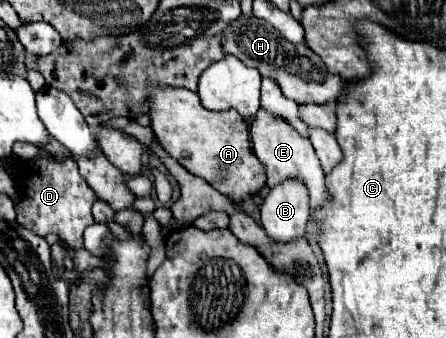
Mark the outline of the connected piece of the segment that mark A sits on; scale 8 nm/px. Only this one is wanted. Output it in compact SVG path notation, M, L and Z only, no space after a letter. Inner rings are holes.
M150 86L150 120L152 120L152 130L156 132L156 138L162 144L162 148L174 160L178 160L190 174L204 178L210 186L214 186L220 194L224 194L232 202L244 202L246 198L258 194L266 186L266 180L268 180L266 170L250 148L248 124L236 110L210 112L200 104L196 92L190 92L190 90L158 90L158 88Z

